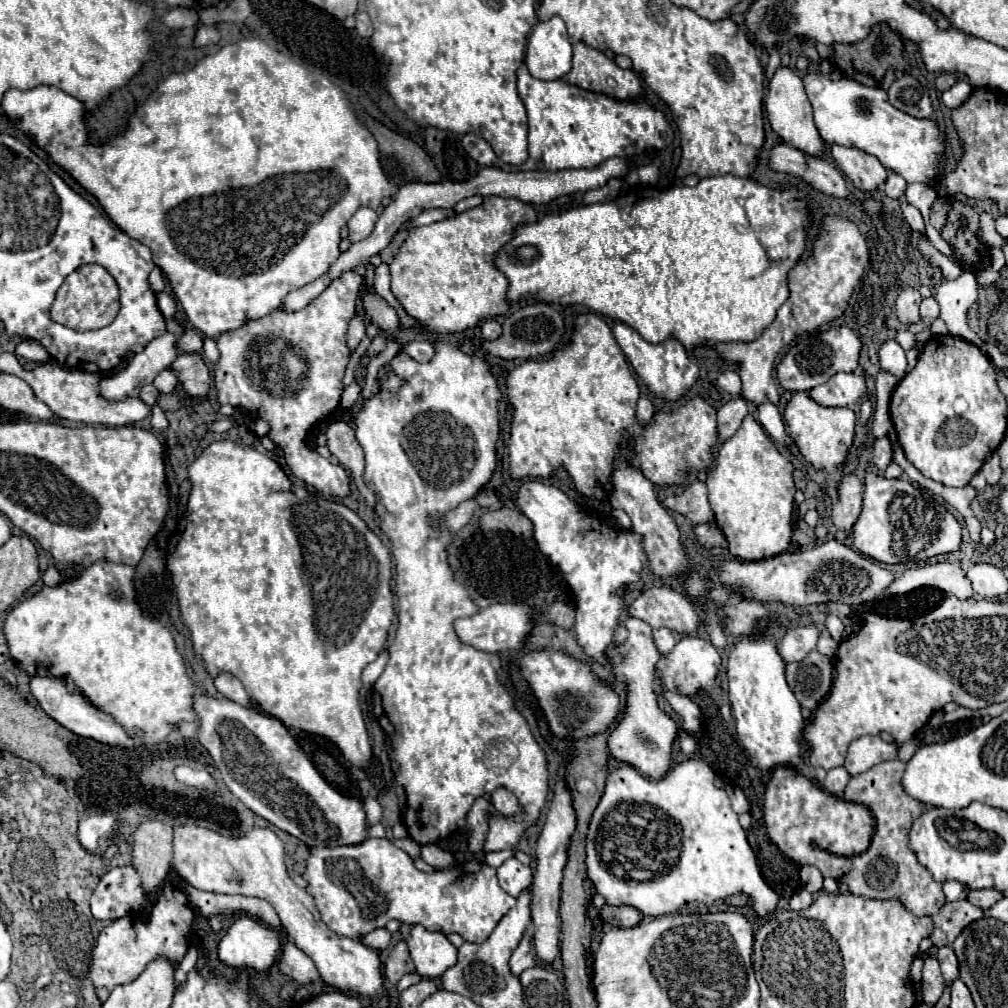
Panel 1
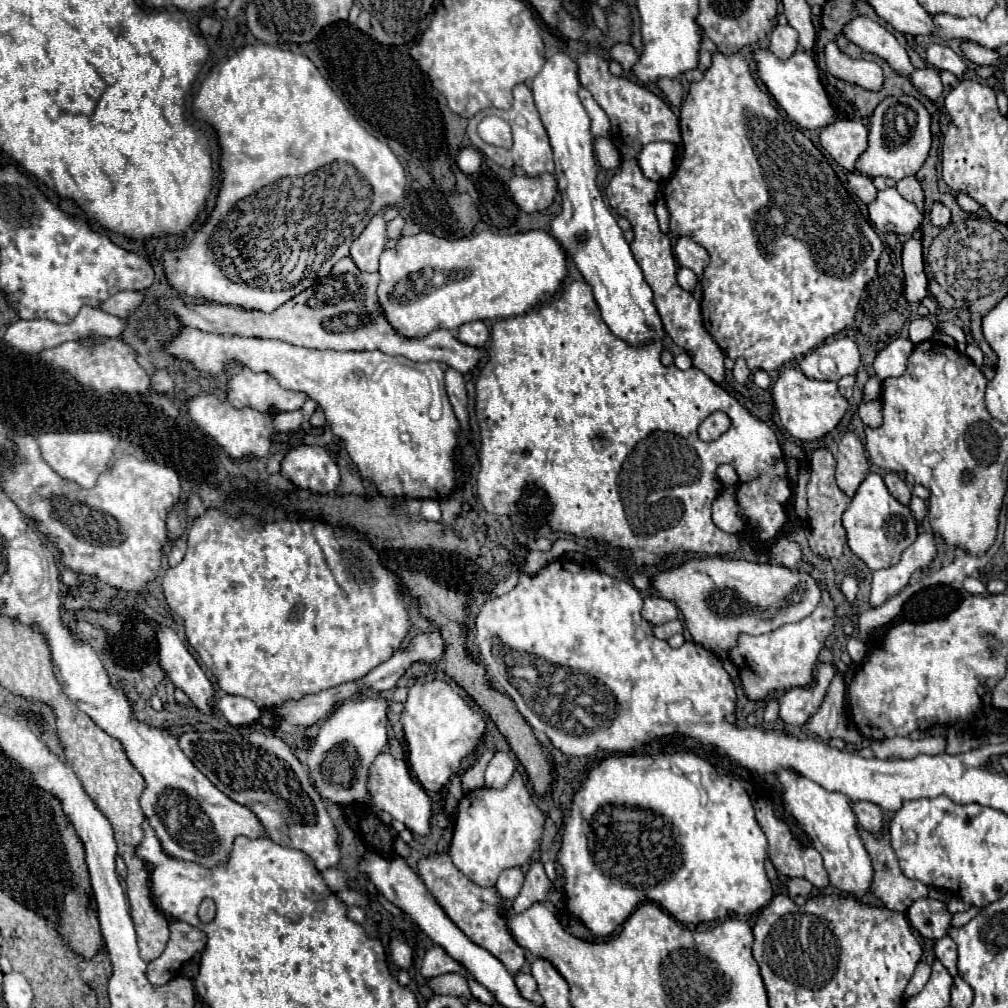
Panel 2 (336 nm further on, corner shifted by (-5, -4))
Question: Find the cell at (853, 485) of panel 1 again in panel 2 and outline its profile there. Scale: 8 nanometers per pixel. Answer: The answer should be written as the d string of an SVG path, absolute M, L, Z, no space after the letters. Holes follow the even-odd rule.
M848 432L840 446L838 446L838 456L836 456L836 482L838 488L852 498L858 490L858 486L862 484L862 480L866 478L866 474L870 472L868 466L868 458L866 458L866 450L862 446L862 442L858 440L858 436L854 436L852 432Z

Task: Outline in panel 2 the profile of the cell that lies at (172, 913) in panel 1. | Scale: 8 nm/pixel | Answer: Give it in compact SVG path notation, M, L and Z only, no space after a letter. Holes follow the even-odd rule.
M182 920L170 922L170 940L166 950L148 964L146 976L152 986L164 986L174 978L178 968L206 946L208 936Z

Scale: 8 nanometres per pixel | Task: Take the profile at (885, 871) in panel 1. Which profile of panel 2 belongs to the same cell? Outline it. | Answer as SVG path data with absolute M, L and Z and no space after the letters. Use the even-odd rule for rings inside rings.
M884 820L882 824L882 830L880 834L878 832L868 832L866 828L858 826L858 834L866 846L866 852L870 854L870 860L872 860L872 868L874 868L874 878L872 878L872 884L870 884L870 894L878 896L884 906L888 910L894 910L894 912L906 912L912 902L920 900L920 898L926 898L928 896L928 886L924 886L922 882L918 880L910 880L902 874L900 870L900 864L898 864L898 858L892 850L892 844L890 844L890 830L888 830L888 820Z

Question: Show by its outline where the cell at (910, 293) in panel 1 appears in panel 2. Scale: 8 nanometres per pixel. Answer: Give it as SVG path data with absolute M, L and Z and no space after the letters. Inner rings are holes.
M908 240L902 250L902 268L904 268L904 296L910 304L922 302L928 296L928 278L924 272L922 244L920 240Z

